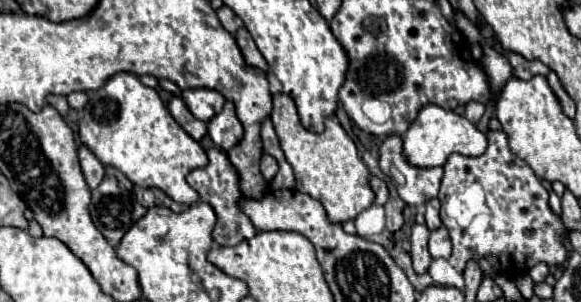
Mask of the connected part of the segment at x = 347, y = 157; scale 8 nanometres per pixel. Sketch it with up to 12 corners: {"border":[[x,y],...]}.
{"border":[[272,96],[272,124],[296,190],[330,222],[374,202],[370,172],[338,120],[302,128],[290,96]]}

